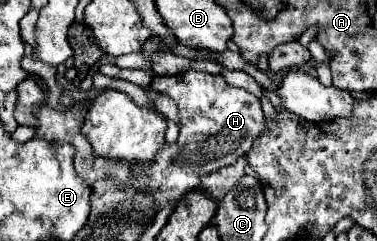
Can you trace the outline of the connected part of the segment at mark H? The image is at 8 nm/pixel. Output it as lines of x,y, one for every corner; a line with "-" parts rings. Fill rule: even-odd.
185,71
179,75
153,77
151,87
177,103
181,119
177,147
165,145
163,151
159,151
155,165
145,169
149,183
155,189
155,205
157,209
163,209
179,201
187,191
197,189
203,175
231,165
245,155
257,135
263,135
265,117
255,95
245,89
229,87
221,75
213,77
199,71

